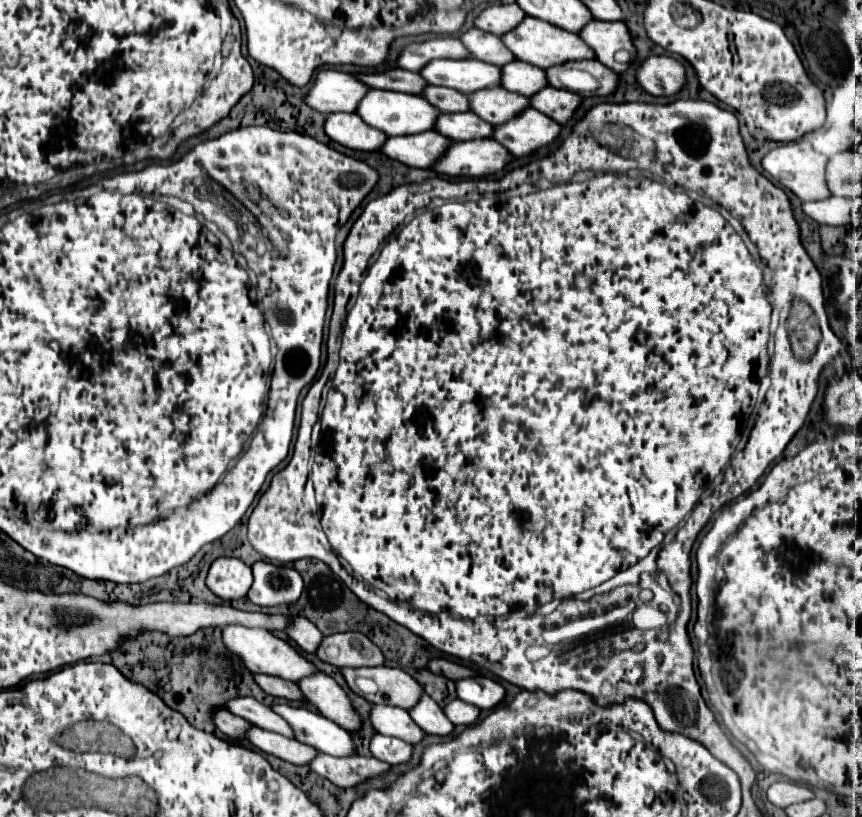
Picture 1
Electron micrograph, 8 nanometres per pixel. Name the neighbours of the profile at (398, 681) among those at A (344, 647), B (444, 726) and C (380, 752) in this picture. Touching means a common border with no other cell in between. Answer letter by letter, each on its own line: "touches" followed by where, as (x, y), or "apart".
A: touches (362, 666)
B: touches (417, 703)
C: apart

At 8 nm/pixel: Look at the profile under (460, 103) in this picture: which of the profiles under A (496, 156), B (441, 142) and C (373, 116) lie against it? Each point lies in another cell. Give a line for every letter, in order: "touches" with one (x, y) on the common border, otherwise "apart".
A: apart
B: apart
C: touches (431, 103)

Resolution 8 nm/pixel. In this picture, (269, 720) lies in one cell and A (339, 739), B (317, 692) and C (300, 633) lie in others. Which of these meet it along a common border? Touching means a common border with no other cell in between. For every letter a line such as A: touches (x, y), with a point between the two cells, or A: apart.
A: touches (283, 718)
B: apart
C: apart

